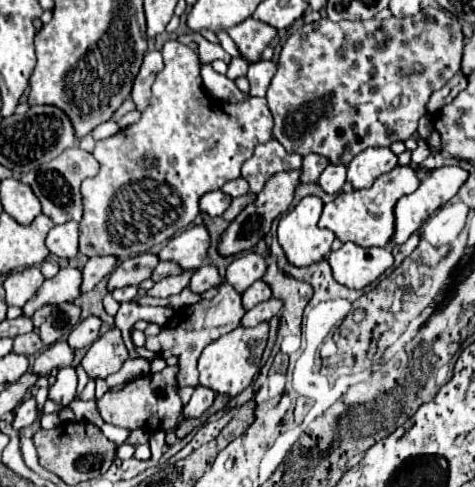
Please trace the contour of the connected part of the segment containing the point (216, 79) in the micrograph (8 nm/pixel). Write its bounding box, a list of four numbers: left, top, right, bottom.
[200,63,248,103]

